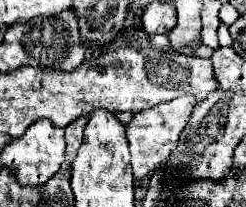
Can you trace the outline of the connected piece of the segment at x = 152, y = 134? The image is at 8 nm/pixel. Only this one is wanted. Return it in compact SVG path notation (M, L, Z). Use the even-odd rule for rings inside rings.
M186 94L186 96L178 96L170 102L162 102L146 112L138 112L132 122L128 122L126 128L126 138L130 144L130 154L132 154L132 172L136 179L142 179L148 176L150 172L154 172L170 154L172 150L178 146L178 138L182 134L182 130L186 128L194 106L198 104L194 94Z

